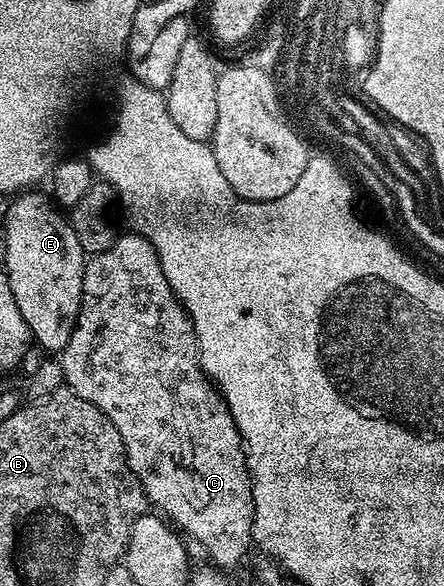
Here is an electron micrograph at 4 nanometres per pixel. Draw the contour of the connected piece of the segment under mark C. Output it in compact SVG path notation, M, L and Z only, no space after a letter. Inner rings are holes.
M135 233L121 234L114 245L106 249L106 253L98 253L85 262L80 312L70 333L70 341L59 352L58 364L64 374L67 390L78 393L82 401L90 401L90 405L95 407L100 403L100 383L106 383L108 389L104 393L108 395L108 401L112 401L114 407L122 407L106 409L106 417L114 421L114 429L124 431L124 421L140 421L140 425L136 425L132 443L136 447L136 453L144 455L146 463L130 465L130 469L144 486L149 504L181 532L189 531L196 535L197 541L208 550L209 557L218 566L234 566L247 553L248 547L253 546L252 476L248 474L244 439L236 428L228 402L220 396L215 383L200 367L200 351L196 347L194 325L178 296L170 289L166 273L162 273L160 258L154 245L150 245L150 241L146 241L144 236ZM90 293L110 293L102 295L102 299L106 301L98 303L104 305L100 309L102 315L98 315L102 333L100 347L94 339L96 315L92 329L90 311L92 307L96 307L96 301L90 303Z

